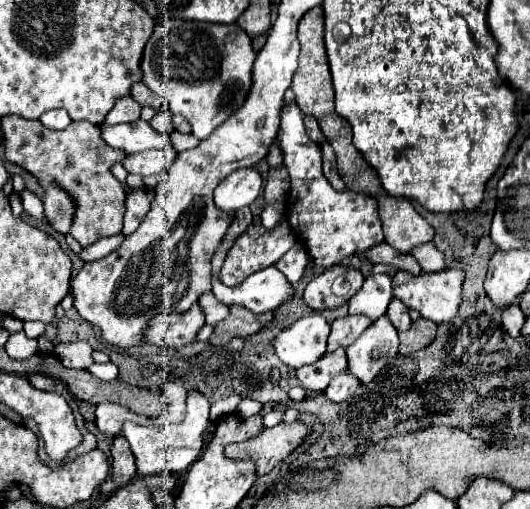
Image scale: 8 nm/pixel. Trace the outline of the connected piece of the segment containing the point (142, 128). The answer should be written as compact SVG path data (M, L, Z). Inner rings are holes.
M146 120L118 126L102 126L102 138L112 148L124 150L128 154L144 152L150 148L164 148L168 144L168 138L158 134Z

